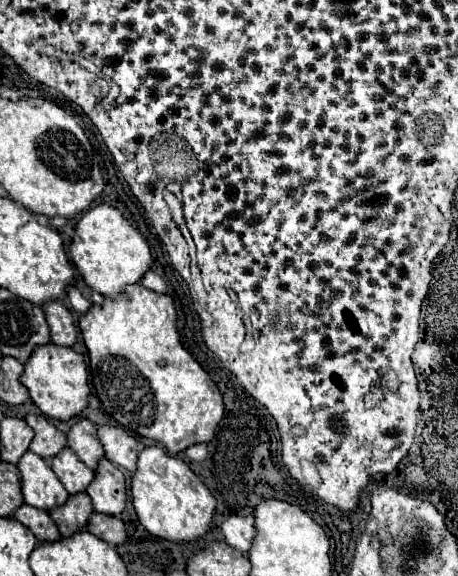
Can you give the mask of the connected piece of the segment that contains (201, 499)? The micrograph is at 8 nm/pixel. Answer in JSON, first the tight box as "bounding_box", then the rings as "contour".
{"bounding_box":[130,445,216,541],"contour":[[[150,445],[140,451],[136,471],[130,479],[130,495],[138,521],[152,535],[170,541],[194,541],[204,535],[210,527],[216,507],[216,499],[206,489],[206,485],[190,471],[190,467],[158,445]]]}

